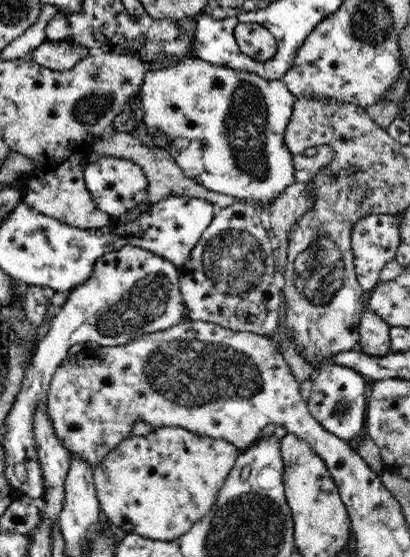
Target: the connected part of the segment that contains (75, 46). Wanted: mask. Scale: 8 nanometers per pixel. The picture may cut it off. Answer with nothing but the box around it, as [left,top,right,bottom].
[32,38,89,70]

